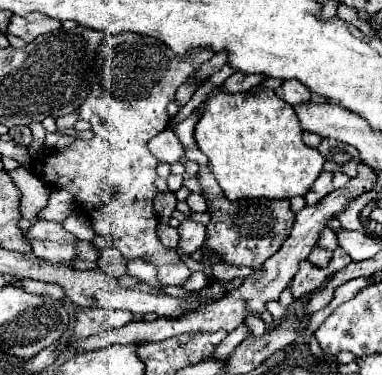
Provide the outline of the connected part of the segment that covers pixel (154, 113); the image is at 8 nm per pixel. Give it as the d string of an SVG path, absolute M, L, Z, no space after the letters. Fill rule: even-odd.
M108 35L96 55L100 81L92 87L92 93L80 107L80 119L92 123L94 139L74 141L70 147L50 151L41 163L35 161L33 164L34 174L52 189L71 192L74 183L76 188L73 189L77 191L78 197L75 202L80 205L77 208L85 213L88 208L97 209L110 202L112 197L108 197L106 187L114 185L118 195L112 199L110 207L106 205L102 209L100 221L92 219L92 225L98 233L110 235L112 245L120 249L124 257L144 257L146 261L154 263L158 267L158 281L164 285L182 285L190 277L190 269L180 263L177 253L164 249L156 235L158 221L152 213L152 199L158 193L154 185L158 159L148 151L148 141L166 129L170 121L166 105L174 101L178 87L212 55L212 49L198 47L190 49L188 55L178 57L168 45L146 35ZM96 197L104 198L95 200Z

